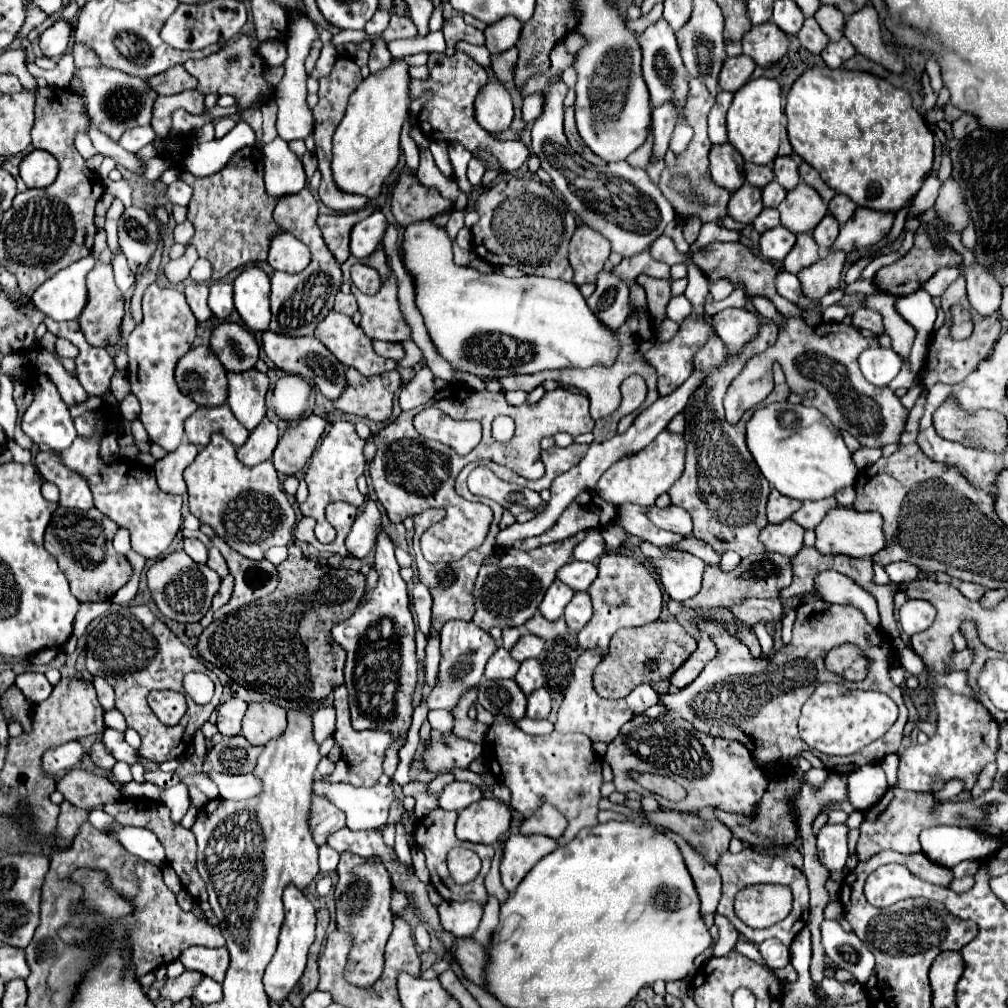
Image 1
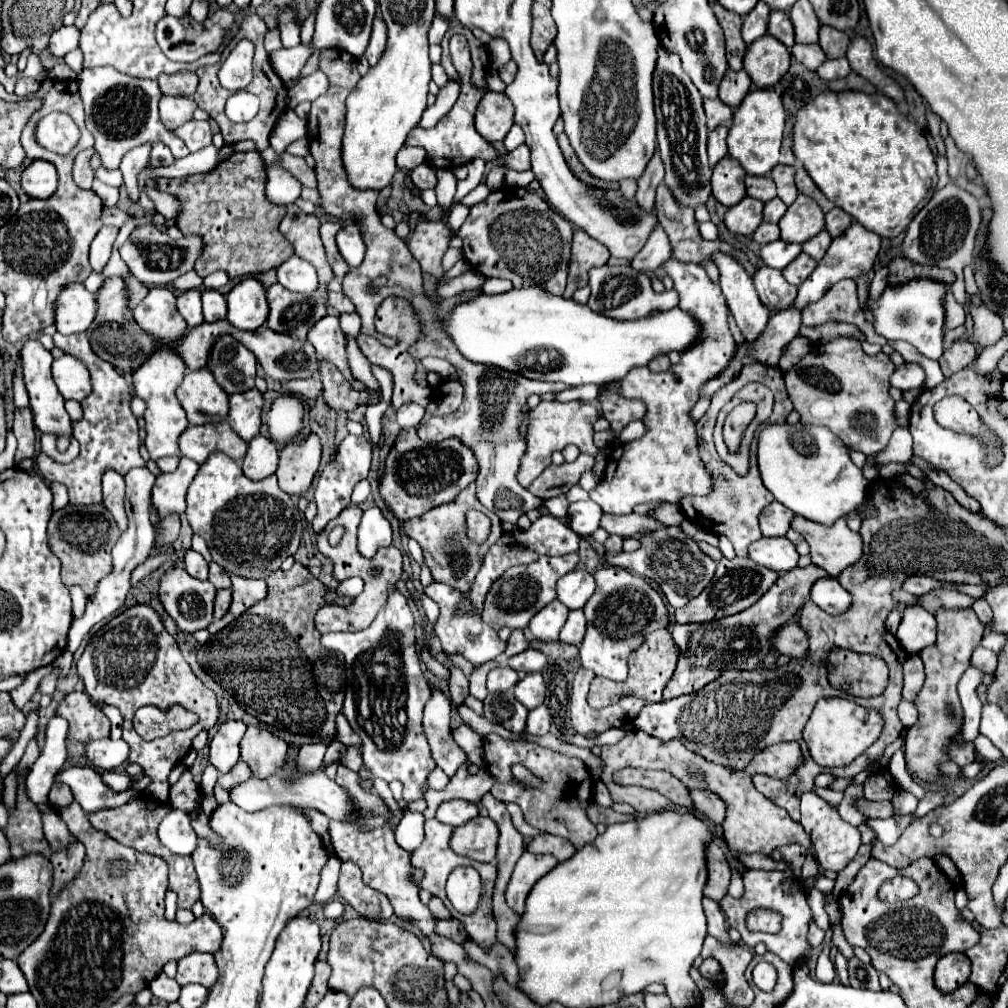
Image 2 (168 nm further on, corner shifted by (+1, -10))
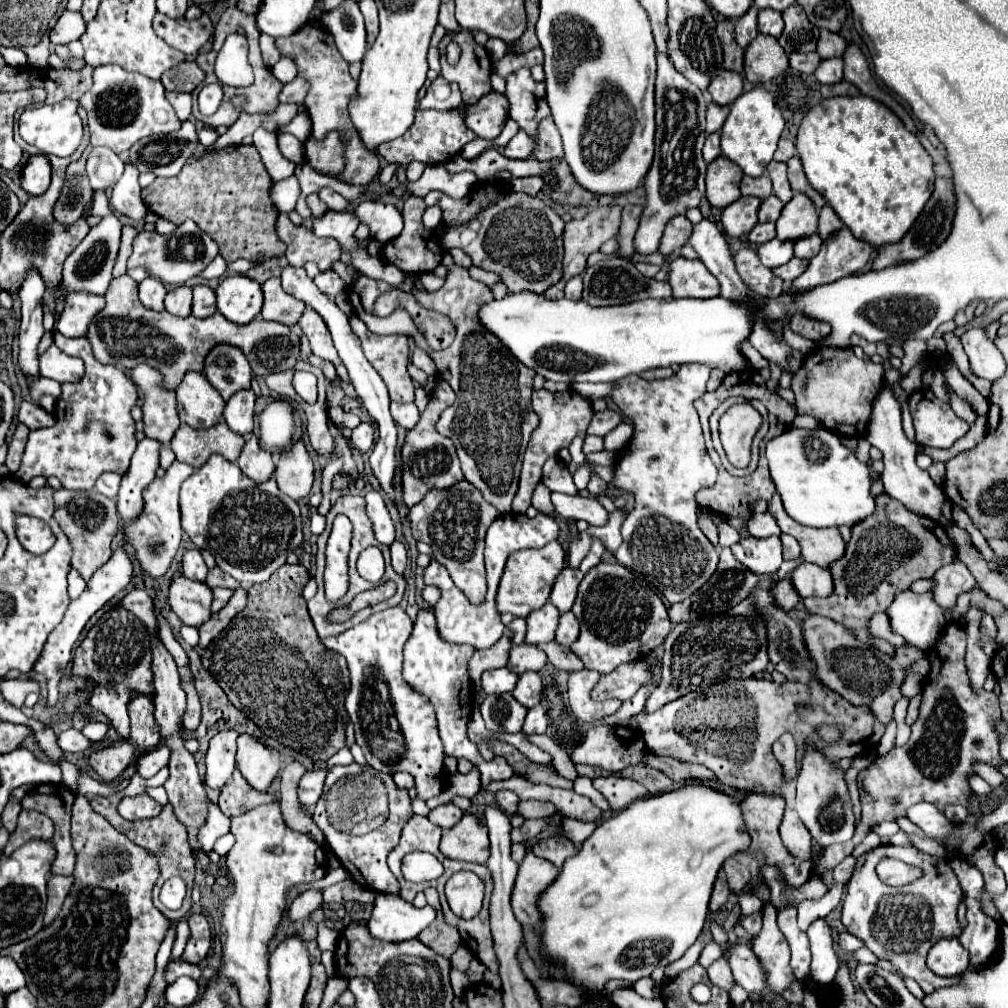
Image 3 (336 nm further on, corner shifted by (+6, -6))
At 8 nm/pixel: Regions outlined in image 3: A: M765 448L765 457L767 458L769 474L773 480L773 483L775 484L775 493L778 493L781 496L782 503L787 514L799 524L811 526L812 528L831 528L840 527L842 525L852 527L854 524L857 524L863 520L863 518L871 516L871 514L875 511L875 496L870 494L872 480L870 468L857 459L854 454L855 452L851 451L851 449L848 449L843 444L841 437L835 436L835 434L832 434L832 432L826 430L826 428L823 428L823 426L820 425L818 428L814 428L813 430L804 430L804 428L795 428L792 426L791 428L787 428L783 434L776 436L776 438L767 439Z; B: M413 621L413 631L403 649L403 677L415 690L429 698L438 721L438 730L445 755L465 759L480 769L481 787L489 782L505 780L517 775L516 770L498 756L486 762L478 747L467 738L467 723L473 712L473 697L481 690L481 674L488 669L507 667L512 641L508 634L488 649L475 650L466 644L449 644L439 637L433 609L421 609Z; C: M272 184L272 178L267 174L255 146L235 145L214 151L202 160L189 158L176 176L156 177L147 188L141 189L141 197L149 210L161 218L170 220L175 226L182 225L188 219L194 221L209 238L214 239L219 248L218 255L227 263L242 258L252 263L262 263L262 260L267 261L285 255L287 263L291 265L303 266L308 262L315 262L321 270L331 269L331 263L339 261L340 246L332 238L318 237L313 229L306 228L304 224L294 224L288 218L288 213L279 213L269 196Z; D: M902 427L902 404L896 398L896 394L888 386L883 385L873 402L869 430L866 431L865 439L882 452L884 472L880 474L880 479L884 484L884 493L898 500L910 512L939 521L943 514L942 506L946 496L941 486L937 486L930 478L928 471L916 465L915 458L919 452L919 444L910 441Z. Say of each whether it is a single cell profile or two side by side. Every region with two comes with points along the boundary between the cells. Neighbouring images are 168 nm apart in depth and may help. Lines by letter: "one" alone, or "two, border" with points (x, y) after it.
A: one
B: two, border (475, 650), (468, 660), (467, 673), (476, 691)
C: two, border (279, 213), (274, 220), (274, 233), (285, 245), (285, 254)
D: one

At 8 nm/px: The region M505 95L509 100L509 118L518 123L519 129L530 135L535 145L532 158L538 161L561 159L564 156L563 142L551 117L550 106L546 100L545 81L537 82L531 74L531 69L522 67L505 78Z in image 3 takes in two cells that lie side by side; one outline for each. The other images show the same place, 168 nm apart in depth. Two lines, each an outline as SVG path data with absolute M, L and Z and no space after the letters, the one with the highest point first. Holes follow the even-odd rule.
M522 67L505 78L505 95L509 100L509 118L518 123L519 129L538 143L538 126L543 118L551 117L546 100L545 81L537 82L531 69Z
M552 117L543 118L538 126L538 143L532 158L538 161L561 159L564 156L563 142Z

